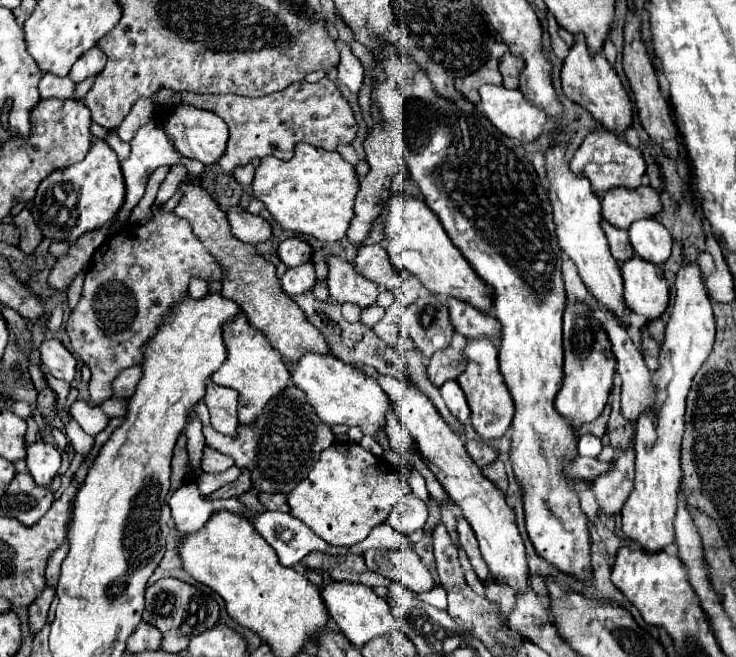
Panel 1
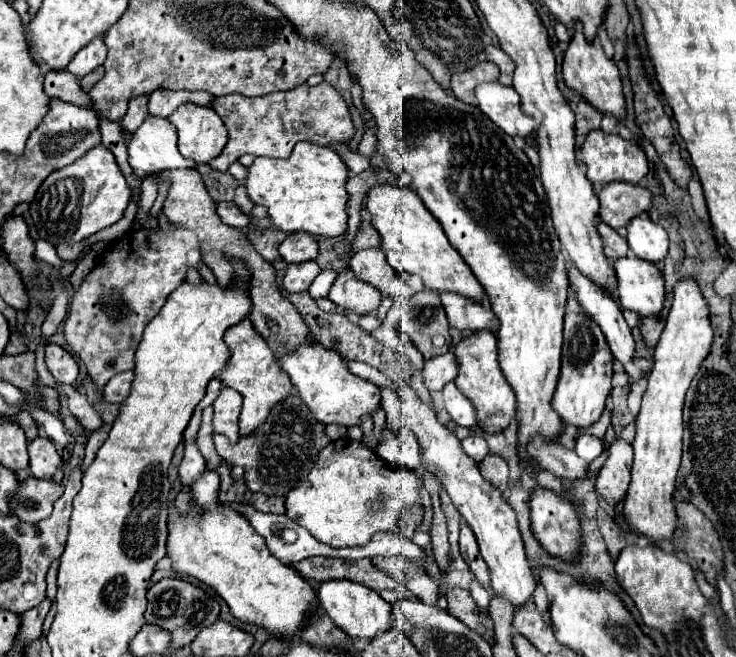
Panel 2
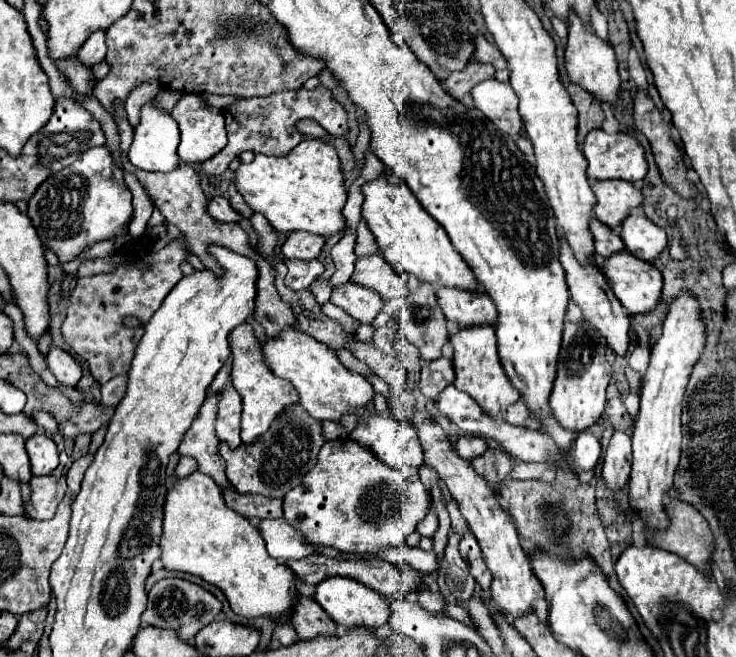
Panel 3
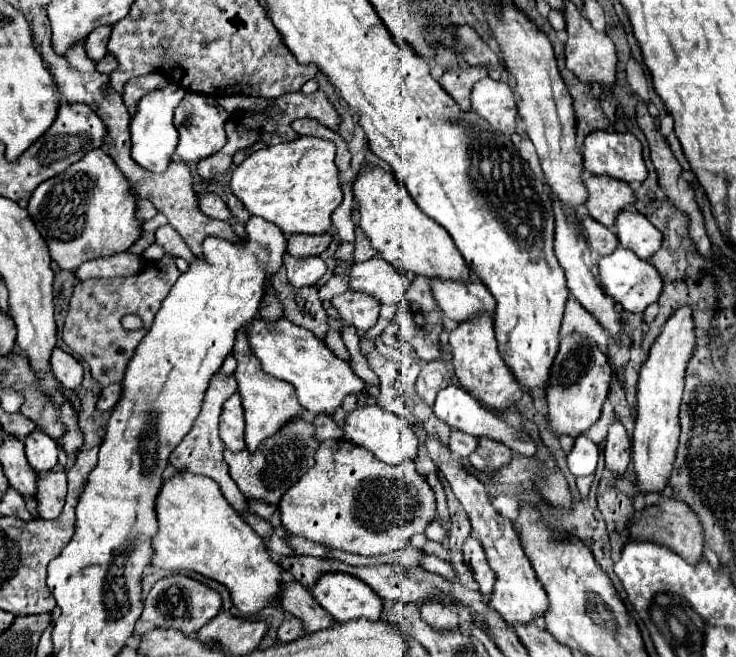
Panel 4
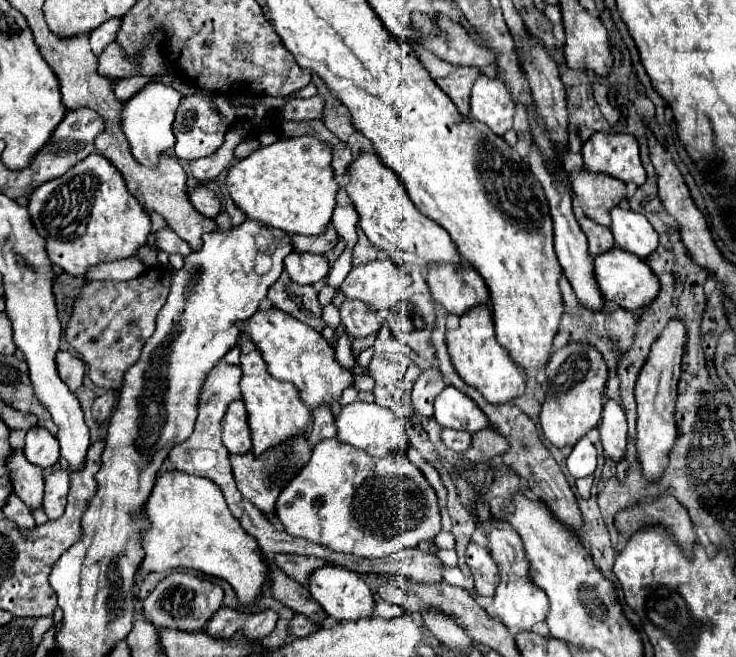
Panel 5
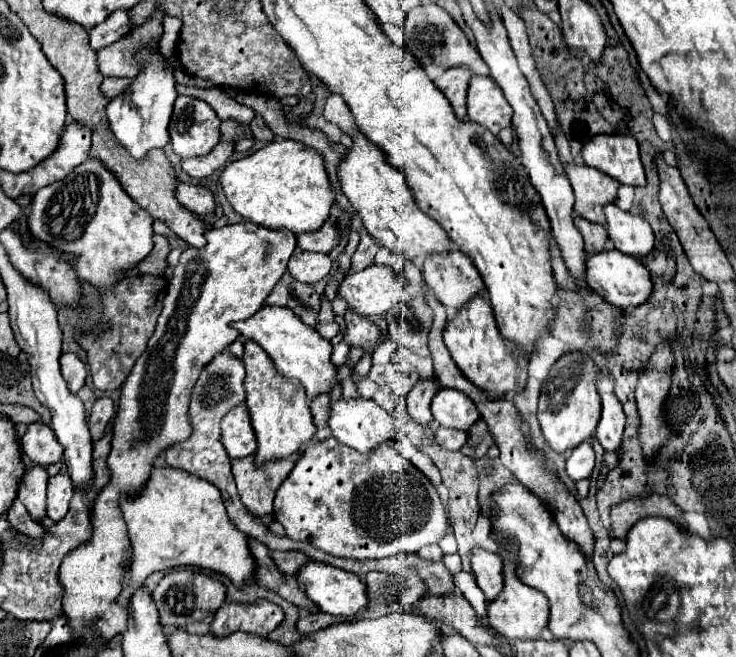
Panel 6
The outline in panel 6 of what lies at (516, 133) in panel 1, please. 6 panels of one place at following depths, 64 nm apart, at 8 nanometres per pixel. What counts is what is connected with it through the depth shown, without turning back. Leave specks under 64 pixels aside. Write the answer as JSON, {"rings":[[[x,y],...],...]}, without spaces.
{"rings":[[[472,76],[470,84],[468,84],[468,114],[466,116],[468,116],[470,122],[482,124],[492,134],[498,134],[502,128],[510,126],[512,108],[504,100],[504,94],[500,92],[500,88],[496,88],[496,84],[492,84],[492,78],[488,78],[488,76]]]}

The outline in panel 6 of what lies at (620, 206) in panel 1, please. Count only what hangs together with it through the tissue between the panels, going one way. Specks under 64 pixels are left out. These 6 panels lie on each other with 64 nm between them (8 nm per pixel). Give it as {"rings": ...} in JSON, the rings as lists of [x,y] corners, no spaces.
{"rings":[[[564,164],[564,170],[570,178],[570,184],[576,194],[574,214],[604,224],[604,212],[602,206],[612,202],[616,198],[620,182],[610,178],[604,172],[598,172],[590,166],[578,166],[578,164]]]}

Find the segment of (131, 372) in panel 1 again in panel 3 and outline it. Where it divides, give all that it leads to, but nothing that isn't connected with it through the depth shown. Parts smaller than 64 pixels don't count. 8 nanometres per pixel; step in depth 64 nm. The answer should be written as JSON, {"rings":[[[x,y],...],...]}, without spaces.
{"rings":[[[126,376],[112,378],[110,382],[106,382],[102,386],[102,400],[100,400],[100,404],[102,406],[116,406],[122,400],[124,392],[126,392]]]}

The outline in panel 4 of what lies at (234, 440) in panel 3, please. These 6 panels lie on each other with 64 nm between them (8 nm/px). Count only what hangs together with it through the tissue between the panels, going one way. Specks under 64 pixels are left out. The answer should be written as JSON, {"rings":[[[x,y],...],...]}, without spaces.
{"rings":[[[234,394],[224,402],[224,410],[220,414],[220,438],[228,450],[242,452],[246,448],[244,426],[244,408],[240,396]]]}

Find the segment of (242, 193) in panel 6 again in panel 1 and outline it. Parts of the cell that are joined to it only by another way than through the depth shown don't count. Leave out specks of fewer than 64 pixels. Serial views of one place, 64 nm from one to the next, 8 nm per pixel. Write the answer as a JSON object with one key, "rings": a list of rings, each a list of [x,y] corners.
{"rings":[[[296,144],[290,160],[262,158],[254,172],[252,194],[264,202],[274,220],[290,232],[314,236],[324,242],[344,238],[348,224],[354,216],[354,198],[358,192],[358,178],[354,166],[348,164],[338,152],[328,152],[310,144]]]}

